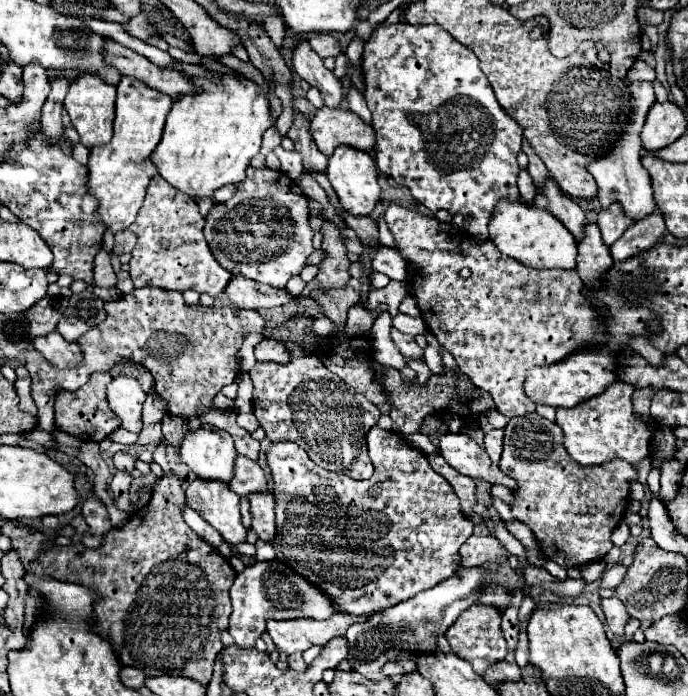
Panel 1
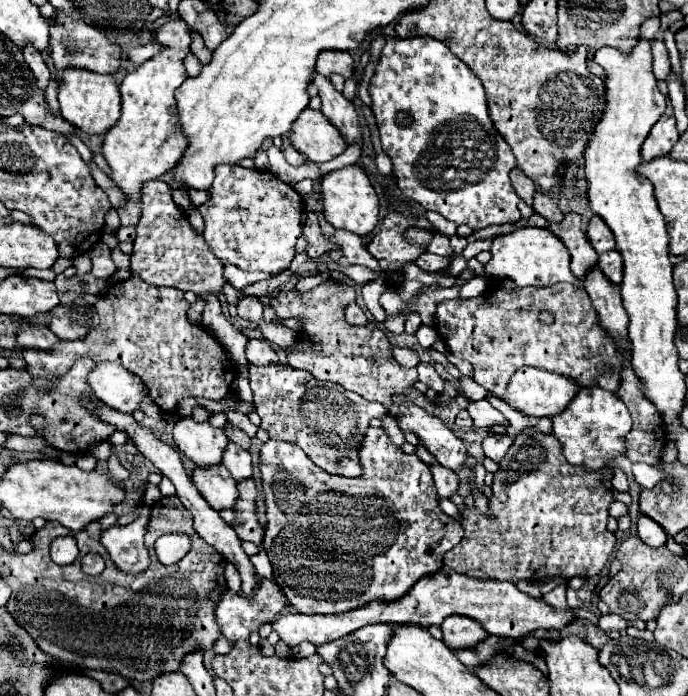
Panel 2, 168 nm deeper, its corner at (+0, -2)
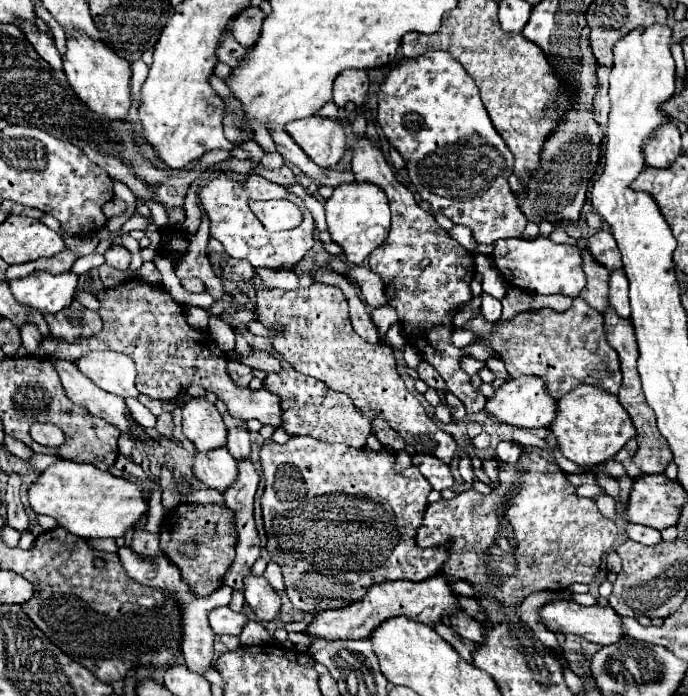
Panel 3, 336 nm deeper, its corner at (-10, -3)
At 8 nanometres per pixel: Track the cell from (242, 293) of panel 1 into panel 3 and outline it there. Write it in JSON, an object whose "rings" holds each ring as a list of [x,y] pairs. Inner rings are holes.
{"rings":[[[248,309],[236,311],[234,314],[227,314],[224,312],[220,315],[220,317],[231,327],[238,327],[238,325],[248,325],[250,321],[256,321],[256,313],[254,313],[254,311],[248,311]]]}

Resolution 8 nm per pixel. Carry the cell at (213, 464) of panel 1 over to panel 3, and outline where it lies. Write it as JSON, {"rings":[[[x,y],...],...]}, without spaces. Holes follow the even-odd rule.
{"rings":[[[190,399],[182,409],[182,431],[200,453],[226,447],[228,429],[214,403]]]}

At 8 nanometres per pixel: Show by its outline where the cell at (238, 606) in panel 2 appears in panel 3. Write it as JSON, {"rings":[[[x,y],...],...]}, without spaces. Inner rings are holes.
{"rings":[[[218,607],[210,613],[210,627],[214,629],[216,635],[228,633],[228,635],[240,635],[244,625],[246,625],[246,615],[236,613],[230,607]]]}

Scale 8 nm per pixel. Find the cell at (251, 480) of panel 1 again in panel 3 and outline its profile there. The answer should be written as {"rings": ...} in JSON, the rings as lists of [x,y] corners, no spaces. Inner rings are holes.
{"rings":[[[238,427],[228,429],[228,445],[226,447],[234,455],[234,459],[238,459],[238,461],[250,459],[250,455],[252,455],[250,437],[248,437],[246,429],[238,429]]]}

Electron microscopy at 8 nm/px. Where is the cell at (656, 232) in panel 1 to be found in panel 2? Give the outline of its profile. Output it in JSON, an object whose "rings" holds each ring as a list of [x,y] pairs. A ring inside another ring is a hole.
{"rings":[[[610,250],[606,254],[600,254],[598,268],[602,270],[602,274],[612,284],[620,284],[622,282],[622,256],[616,250]]]}

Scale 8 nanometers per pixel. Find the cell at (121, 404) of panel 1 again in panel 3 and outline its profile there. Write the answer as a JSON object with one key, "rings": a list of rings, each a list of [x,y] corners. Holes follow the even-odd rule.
{"rings":[[[94,351],[78,359],[76,365],[86,377],[90,377],[100,389],[106,389],[108,393],[116,393],[122,399],[140,395],[134,385],[134,361],[122,353]]]}

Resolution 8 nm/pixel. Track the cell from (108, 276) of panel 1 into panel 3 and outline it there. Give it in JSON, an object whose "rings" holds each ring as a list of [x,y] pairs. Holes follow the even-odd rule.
{"rings":[[[110,247],[106,253],[106,265],[110,265],[112,269],[118,269],[118,271],[126,271],[128,265],[130,265],[130,251],[126,247]]]}

